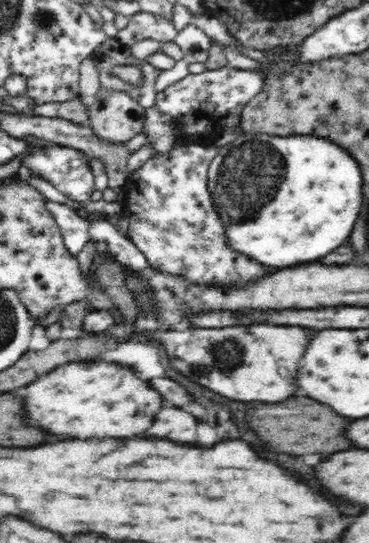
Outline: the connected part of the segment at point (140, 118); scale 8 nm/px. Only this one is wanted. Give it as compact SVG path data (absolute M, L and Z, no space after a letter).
M101 88L93 101L87 105L89 110L89 121L87 122L95 133L103 139L111 142L123 143L135 137L143 131L145 119L147 119L147 108L133 99L131 94L125 91L109 90Z

